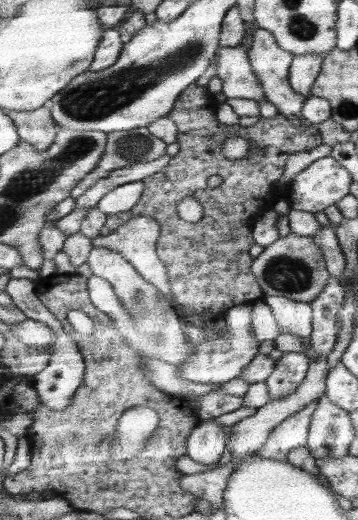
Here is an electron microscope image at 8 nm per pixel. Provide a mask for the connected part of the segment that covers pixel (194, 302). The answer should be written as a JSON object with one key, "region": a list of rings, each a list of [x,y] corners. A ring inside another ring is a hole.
{"region":[[[197,82],[181,94],[180,101],[170,113],[180,129],[178,137],[180,152],[163,171],[144,179],[147,189],[145,189],[141,203],[135,209],[117,213],[117,215],[108,213],[108,222],[102,233],[103,236],[113,233],[129,221],[141,216],[152,217],[159,221],[162,224],[162,234],[158,243],[158,252],[161,259],[169,266],[171,288],[175,291],[175,299],[177,299],[176,311],[179,315],[181,313],[181,317],[185,317],[187,321],[201,323],[201,325],[207,324],[212,319],[220,319],[234,307],[264,300],[266,297],[264,287],[252,270],[257,258],[252,254],[253,246],[257,243],[253,237],[253,225],[259,221],[262,212],[269,210],[280,196],[275,192],[275,185],[285,175],[289,159],[295,153],[311,151],[311,149],[317,149],[319,145],[323,145],[323,134],[319,130],[319,124],[310,122],[307,129],[301,131],[299,127],[295,127],[295,123],[287,115],[280,113],[275,118],[262,117],[261,121],[253,127],[231,126],[219,121],[216,110],[218,105],[219,103],[208,87],[197,87]],[[233,135],[247,137],[253,147],[265,149],[264,160],[259,163],[232,161],[224,152],[223,145]],[[213,175],[223,177],[224,181],[220,186],[209,186],[209,179]],[[189,196],[197,197],[205,204],[205,217],[199,223],[188,222],[180,216],[179,204]]]}

